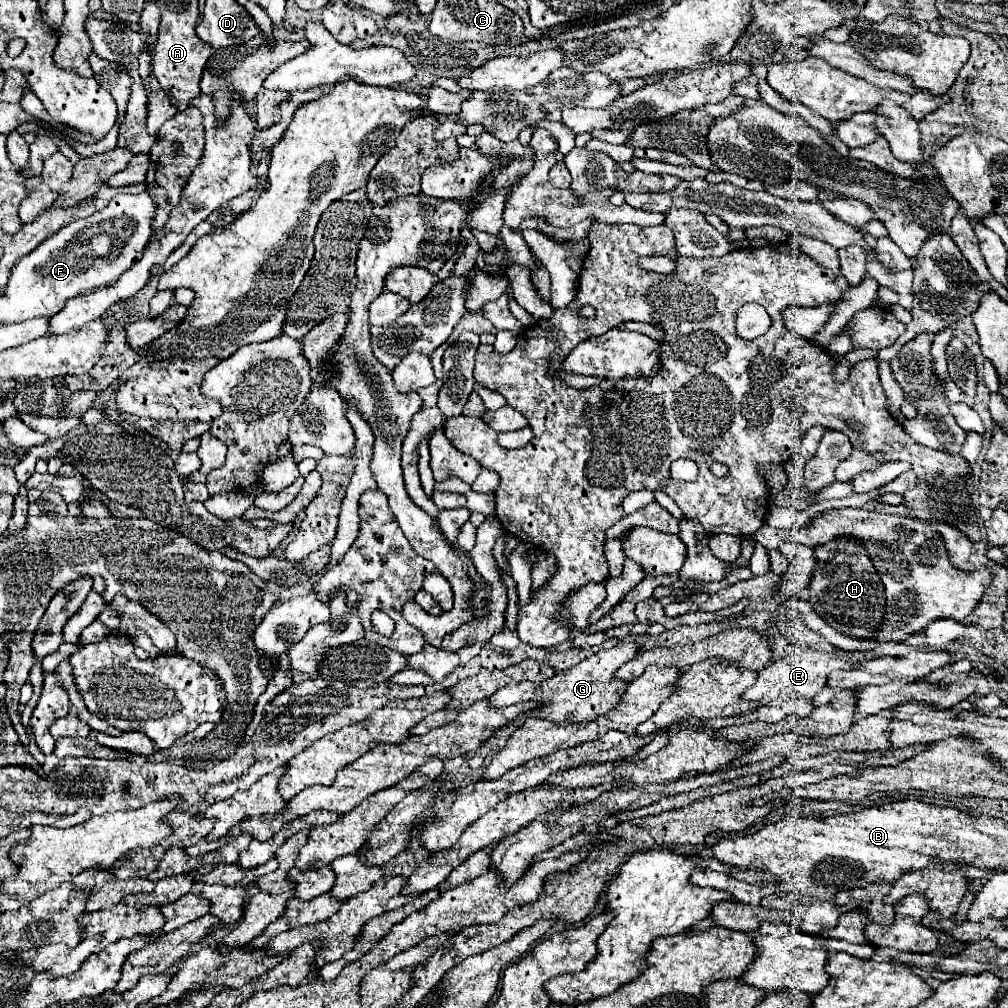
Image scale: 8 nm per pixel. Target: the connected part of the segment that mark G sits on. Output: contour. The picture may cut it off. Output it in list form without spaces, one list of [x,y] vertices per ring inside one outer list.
[[[636,640],[620,642],[610,650],[602,648],[596,654],[578,662],[574,668],[564,670],[562,674],[556,672],[546,682],[540,682],[540,684],[518,682],[514,686],[504,686],[502,690],[498,690],[490,698],[490,704],[494,708],[504,708],[504,706],[524,702],[524,700],[542,700],[540,712],[536,714],[538,718],[546,718],[552,722],[586,722],[586,720],[592,720],[592,718],[606,714],[618,706],[618,702],[622,700],[622,694],[628,688],[628,682],[618,682],[618,678],[614,678],[614,674],[624,662],[628,662],[636,654],[640,654],[640,646]]]

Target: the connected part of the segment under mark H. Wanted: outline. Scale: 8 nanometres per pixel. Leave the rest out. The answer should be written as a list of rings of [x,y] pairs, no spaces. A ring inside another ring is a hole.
[[[838,536],[814,550],[816,568],[810,582],[810,604],[834,630],[858,640],[858,642],[878,642],[876,634],[886,616],[886,596],[882,582],[870,556],[866,554],[864,542],[858,538]],[[850,614],[858,614],[858,620],[850,620]]]

